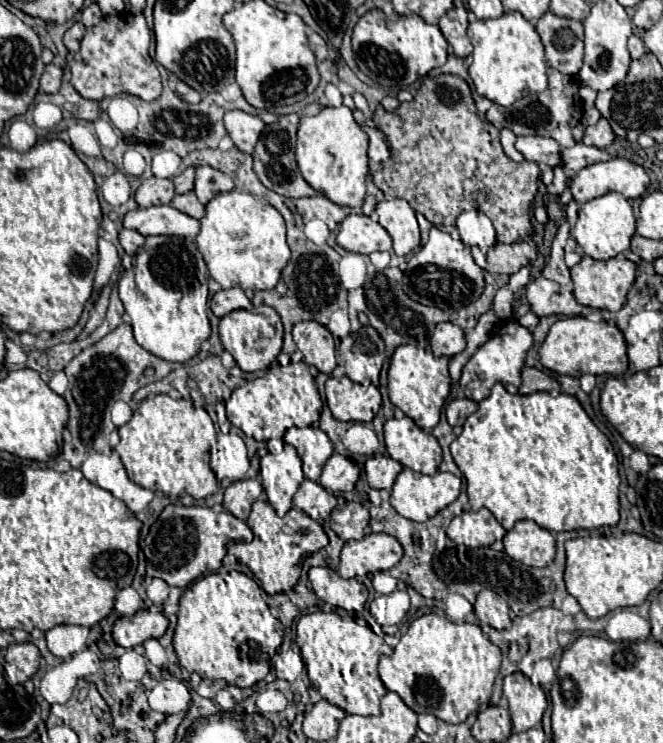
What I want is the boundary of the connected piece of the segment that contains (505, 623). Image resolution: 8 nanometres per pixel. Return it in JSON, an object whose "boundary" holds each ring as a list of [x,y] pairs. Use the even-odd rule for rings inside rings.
{"boundary":[[[482,590],[474,602],[474,612],[480,624],[488,624],[496,630],[510,628],[510,608],[508,604],[494,592],[494,590]]]}

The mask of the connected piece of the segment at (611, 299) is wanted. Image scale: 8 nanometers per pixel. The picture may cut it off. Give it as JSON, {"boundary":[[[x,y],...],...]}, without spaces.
{"boundary":[[[584,256],[580,264],[572,268],[572,282],[574,282],[574,296],[578,304],[610,310],[616,312],[626,302],[626,292],[630,290],[630,284],[636,278],[636,264],[626,258],[610,258],[610,260],[594,260],[590,256]]]}

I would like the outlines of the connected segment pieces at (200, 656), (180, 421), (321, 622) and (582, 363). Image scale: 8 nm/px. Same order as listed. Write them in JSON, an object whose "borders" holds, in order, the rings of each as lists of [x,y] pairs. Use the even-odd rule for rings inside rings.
{"borders":[[[[214,572],[192,582],[180,596],[178,626],[174,630],[174,652],[178,662],[188,672],[198,672],[208,680],[226,680],[238,688],[252,688],[270,672],[270,658],[282,644],[282,624],[270,614],[268,604],[262,600],[260,586],[242,572]]],[[[158,394],[142,400],[130,422],[118,428],[120,442],[114,450],[134,484],[166,496],[182,496],[186,492],[198,500],[214,494],[218,488],[210,468],[210,447],[216,442],[216,431],[200,404],[194,406],[182,398],[174,400],[168,394]]],[[[334,611],[304,614],[296,626],[296,644],[300,646],[308,678],[318,694],[346,714],[380,714],[380,698],[388,692],[378,676],[378,658],[390,656],[393,649],[354,618],[342,618]]],[[[562,318],[552,324],[544,344],[538,350],[538,358],[544,368],[566,374],[566,376],[582,376],[582,374],[612,374],[620,376],[628,370],[626,356],[626,340],[618,326],[610,322],[590,322],[586,318]]]]}

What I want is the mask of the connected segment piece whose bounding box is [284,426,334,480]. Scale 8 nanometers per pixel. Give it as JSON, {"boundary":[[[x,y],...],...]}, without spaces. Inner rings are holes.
{"boundary":[[[290,428],[284,434],[284,442],[294,446],[302,466],[304,466],[304,476],[310,480],[318,480],[322,474],[322,468],[326,460],[332,456],[332,442],[328,434],[320,428]]]}

